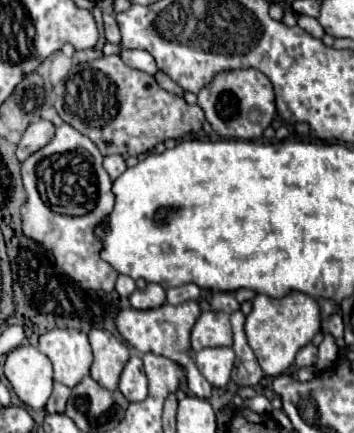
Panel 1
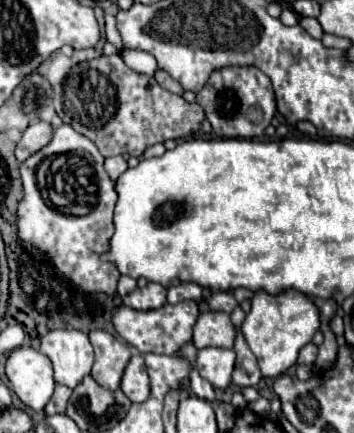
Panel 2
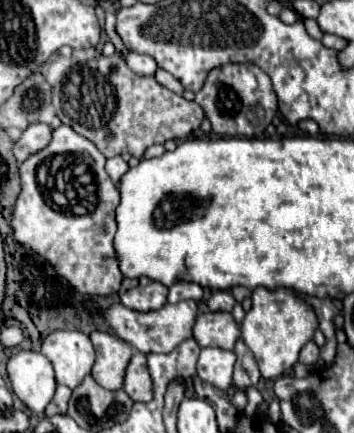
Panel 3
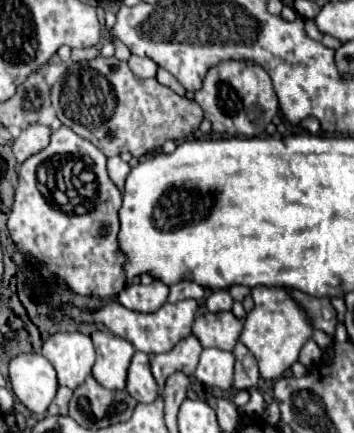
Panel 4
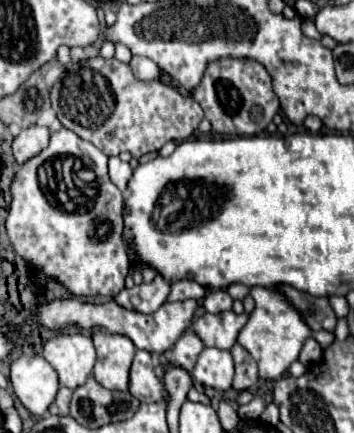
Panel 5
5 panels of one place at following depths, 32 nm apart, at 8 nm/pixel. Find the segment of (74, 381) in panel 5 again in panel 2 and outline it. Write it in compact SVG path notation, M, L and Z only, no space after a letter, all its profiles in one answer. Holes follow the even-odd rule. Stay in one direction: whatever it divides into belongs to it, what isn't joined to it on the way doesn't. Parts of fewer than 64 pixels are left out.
M50 330L40 338L40 352L52 362L54 380L68 388L76 388L94 362L88 334L80 330Z

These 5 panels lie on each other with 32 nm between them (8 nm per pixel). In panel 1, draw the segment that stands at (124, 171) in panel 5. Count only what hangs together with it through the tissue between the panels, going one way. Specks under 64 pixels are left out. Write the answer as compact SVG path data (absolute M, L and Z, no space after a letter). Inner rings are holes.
M112 154L112 156L104 156L104 170L108 172L108 176L112 180L116 180L116 176L120 176L126 170L126 162L122 156Z

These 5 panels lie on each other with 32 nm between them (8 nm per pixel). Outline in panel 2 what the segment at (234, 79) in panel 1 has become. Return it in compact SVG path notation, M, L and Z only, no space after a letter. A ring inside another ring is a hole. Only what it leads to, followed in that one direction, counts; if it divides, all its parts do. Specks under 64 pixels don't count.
M230 66L216 70L210 76L208 84L198 92L196 102L204 108L206 118L212 124L212 130L224 138L260 138L276 114L272 82L262 70L254 66L248 68Z

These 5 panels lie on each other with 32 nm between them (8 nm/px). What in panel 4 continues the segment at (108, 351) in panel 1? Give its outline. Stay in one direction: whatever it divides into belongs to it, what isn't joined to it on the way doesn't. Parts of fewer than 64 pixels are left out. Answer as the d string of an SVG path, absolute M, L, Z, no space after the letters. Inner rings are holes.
M102 330L92 332L90 338L96 348L96 364L92 368L92 376L108 390L124 388L128 364L134 354L132 344L112 332Z

